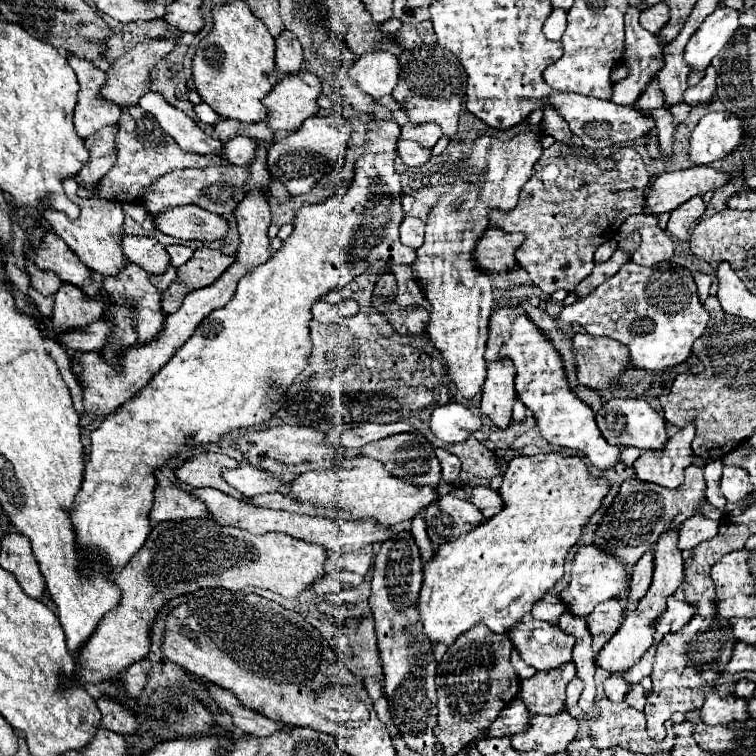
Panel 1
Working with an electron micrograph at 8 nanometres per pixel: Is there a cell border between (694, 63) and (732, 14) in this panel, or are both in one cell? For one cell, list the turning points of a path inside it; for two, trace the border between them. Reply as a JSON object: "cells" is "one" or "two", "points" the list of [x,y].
{"cells":"one","points":[[698,54]]}

